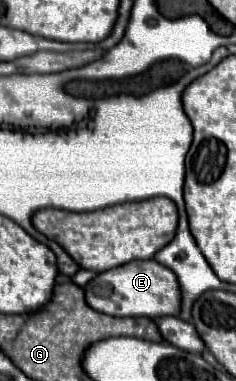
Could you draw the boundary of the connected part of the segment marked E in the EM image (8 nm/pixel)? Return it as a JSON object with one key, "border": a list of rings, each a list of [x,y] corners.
{"border":[[[132,260],[118,268],[106,270],[86,284],[86,302],[104,314],[110,316],[180,316],[182,310],[182,290],[176,274],[158,264],[156,260]]]}

